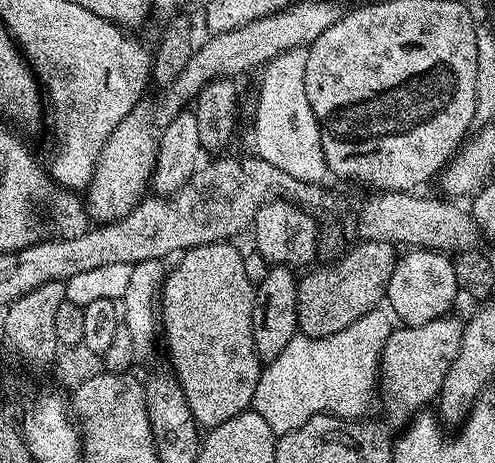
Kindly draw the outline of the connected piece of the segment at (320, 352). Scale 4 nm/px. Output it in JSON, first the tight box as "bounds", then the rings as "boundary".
{"bounds":[251,307,391,435],"boundary":[[[378,307],[333,335],[293,337],[276,359],[262,368],[251,409],[267,421],[276,435],[295,431],[317,413],[364,418],[379,382],[381,352],[391,332],[389,321],[390,314]]]}

